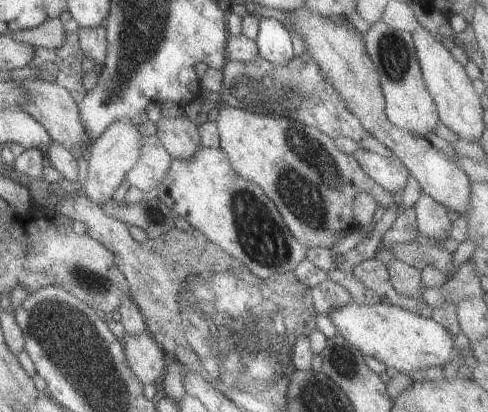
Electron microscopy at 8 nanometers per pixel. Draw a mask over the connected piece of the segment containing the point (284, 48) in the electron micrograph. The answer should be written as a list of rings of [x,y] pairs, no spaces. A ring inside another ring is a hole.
[[[258,17],[258,33],[254,39],[258,59],[274,67],[286,67],[286,63],[294,59],[290,37],[292,35],[286,31],[286,27],[282,27],[280,21]]]

